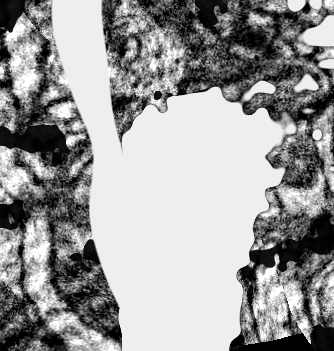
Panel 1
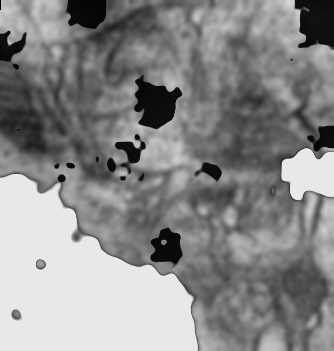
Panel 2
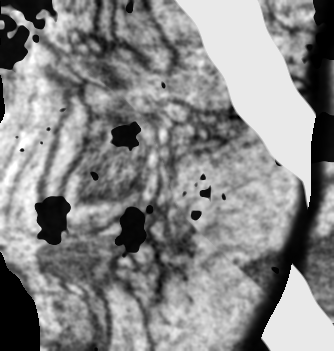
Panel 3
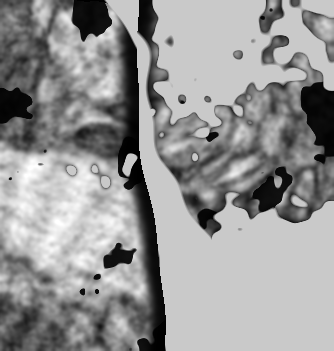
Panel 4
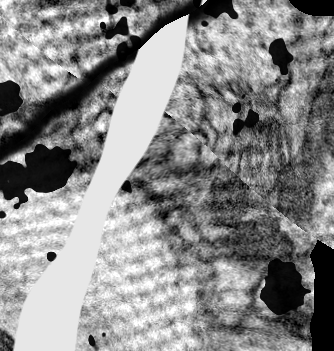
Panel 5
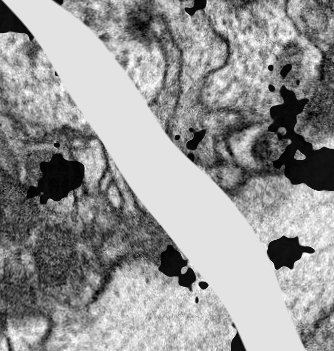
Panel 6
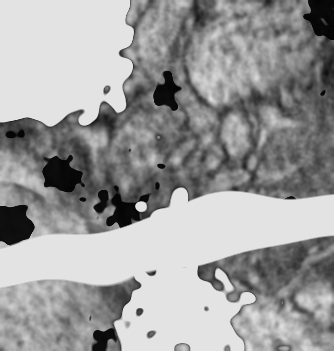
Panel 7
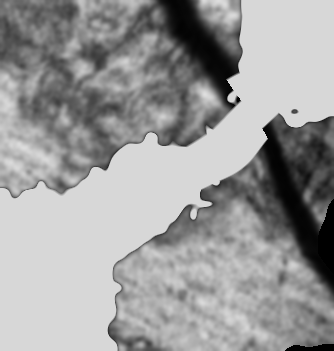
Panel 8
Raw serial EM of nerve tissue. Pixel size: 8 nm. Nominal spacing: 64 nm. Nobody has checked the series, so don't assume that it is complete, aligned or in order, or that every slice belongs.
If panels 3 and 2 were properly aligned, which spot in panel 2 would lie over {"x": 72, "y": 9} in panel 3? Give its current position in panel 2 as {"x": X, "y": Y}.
{"x": 269, "y": 74}

